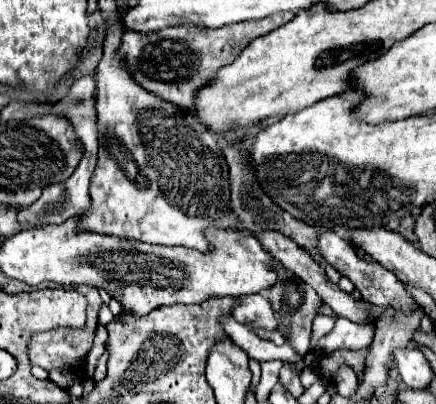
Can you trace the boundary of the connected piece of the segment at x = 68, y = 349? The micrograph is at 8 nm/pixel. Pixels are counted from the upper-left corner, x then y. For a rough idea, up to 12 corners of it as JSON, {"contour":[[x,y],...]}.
{"contour":[[73,285],[87,296],[83,328],[33,336],[31,364],[77,370],[93,346],[101,298],[95,286]]}

